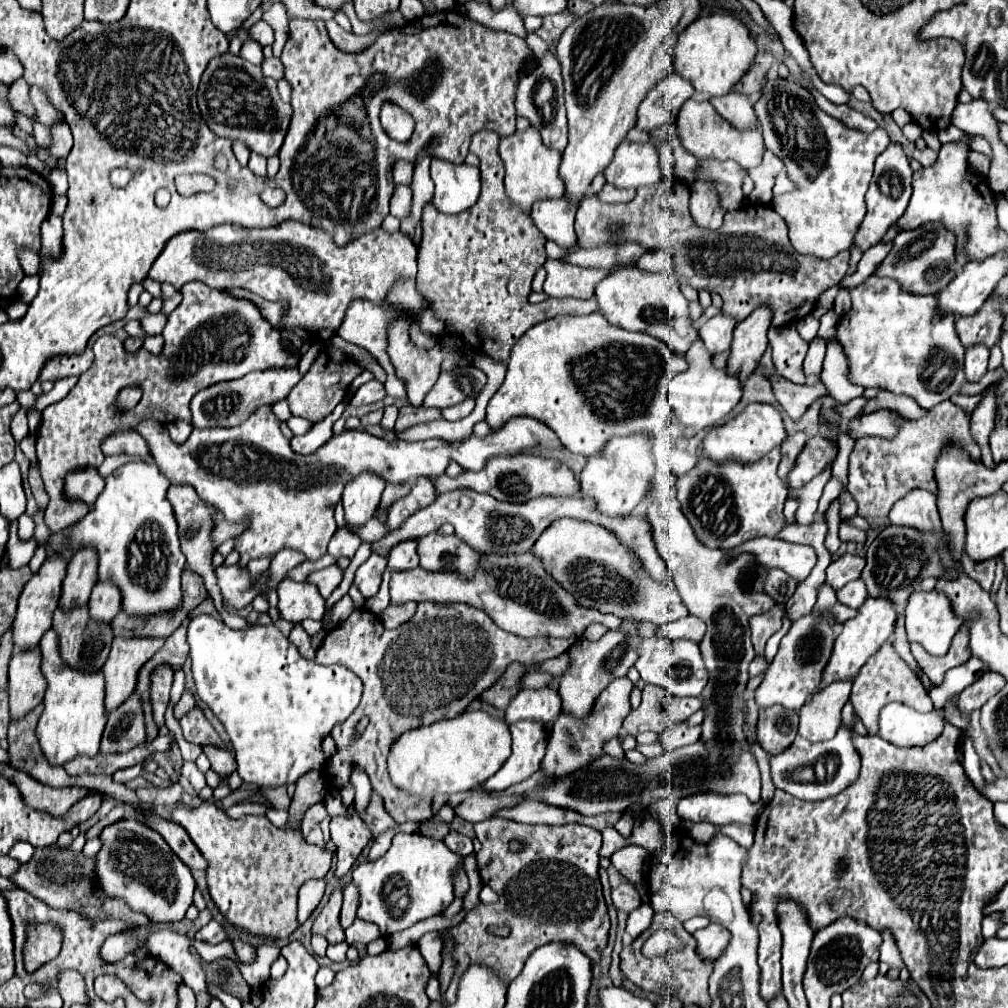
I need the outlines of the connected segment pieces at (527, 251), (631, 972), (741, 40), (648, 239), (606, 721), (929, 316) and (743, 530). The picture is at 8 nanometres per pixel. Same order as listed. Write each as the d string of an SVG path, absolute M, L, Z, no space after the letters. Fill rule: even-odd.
M479 131L473 137L473 153L479 157L481 165L481 197L479 203L471 211L463 211L459 215L443 215L433 209L433 205L425 207L421 225L423 225L423 239L419 243L419 273L415 277L415 289L423 295L423 299L433 309L435 317L443 321L445 329L465 339L469 347L479 349L481 353L489 355L491 359L499 359L503 363L509 361L509 351L515 345L515 341L533 325L557 317L557 315L587 315L597 311L597 301L581 301L581 299L565 299L565 303L529 303L531 293L531 281L539 267L543 267L547 255L545 255L545 241L543 235L539 235L539 229L535 227L533 219L527 211L511 203L511 199L505 201L505 189L503 189L503 161L499 159L497 145L499 135L491 131Z
M655 913L651 927L647 931L643 931L631 945L623 947L623 951L621 951L621 971L629 981L633 981L635 985L639 985L645 991L659 991L659 987L673 985L679 991L679 997L683 999L685 1005L687 1003L707 1003L707 1005L711 1003L709 993L707 993L707 979L711 975L709 973L711 967L713 967L713 961L711 963L695 963L695 941L683 929L683 925L667 913ZM659 929L671 931L671 935L675 935L683 943L683 949L675 951L675 953L665 953L659 957L643 957L643 953L641 953L643 943Z
M707 15L695 19L681 35L675 47L675 71L683 75L695 91L705 97L727 95L735 83L753 67L757 55L755 37L751 31L731 15Z
M661 181L655 187L641 187L637 191L637 197L631 203L619 203L619 205L607 205L601 203L599 197L587 197L583 199L577 219L575 219L575 233L577 241L581 247L597 247L601 243L613 243L613 241L635 241L641 243L645 249L667 249L673 247L675 251L675 267L677 275L681 281L687 281L693 289L707 289L709 293L719 293L723 299L723 313L733 315L737 321L743 321L753 309L767 305L771 307L775 319L773 327L783 327L787 323L793 323L795 319L807 317L813 307L817 297L835 285L835 279L843 279L849 275L849 251L843 251L835 255L835 259L815 259L811 255L799 255L791 247L787 239L787 223L775 215L775 211L769 205L747 205L743 209L731 211L725 215L723 227L719 231L703 231L701 227L695 227L691 223L691 213L689 213L689 187L685 183L673 181ZM611 223L619 223L621 229L617 235L607 233L607 227ZM805 265L811 265L813 273L805 275Z
M627 677L611 681L609 687L599 695L591 715L583 721L571 719L569 715L561 713L551 727L547 753L541 763L543 771L547 771L547 775L567 775L567 771L577 771L579 767L583 767L583 763L591 763L591 759L597 759L597 755L603 753L603 749L601 749L603 743L615 735L619 735L623 719L631 711L631 707L629 707L631 689L633 689L633 683Z
M871 275L851 291L851 311L839 319L837 341L849 359L849 377L863 387L879 387L895 395L907 395L917 401L921 409L933 409L937 403L949 399L953 393L981 393L995 379L981 379L971 383L963 373L963 345L955 335L953 315L937 315L935 295L913 295L901 289L895 279Z
M779 447L751 465L699 459L691 471L677 479L677 499L685 499L681 505L683 515L691 523L695 537L705 547L729 551L755 537L775 537L777 531L785 527L783 505L789 489L777 477L779 459Z

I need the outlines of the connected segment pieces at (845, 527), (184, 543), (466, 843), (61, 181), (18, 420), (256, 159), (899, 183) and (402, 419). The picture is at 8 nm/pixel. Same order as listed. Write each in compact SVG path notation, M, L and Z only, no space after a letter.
M841 522L839 526L839 537L841 541L856 543L865 543L867 540L865 531L854 528L845 522Z
M171 485L167 491L169 503L173 505L173 513L179 525L179 541L181 541L181 551L187 557L187 565L199 573L203 577L203 583L207 587L207 591L211 593L211 598L217 611L220 613L223 622L232 629L245 629L247 627L247 620L245 618L238 618L235 614L227 611L221 597L220 589L217 587L217 577L215 577L215 567L211 565L213 553L217 549L217 545L213 543L213 527L215 527L215 519L217 519L217 509L207 505L195 491L191 485Z
M454 831L448 833L444 839L444 843L446 843L447 847L451 851L461 855L462 857L466 857L474 852L472 840L469 837Z
M65 169L63 171L51 171L47 181L51 183L55 195L65 195L67 193L67 173L65 173Z
M21 407L21 411L15 413L15 417L11 419L11 433L17 441L21 441L27 433L29 433L29 427L27 427L27 409Z
M251 153L251 159L247 163L247 167L257 175L257 177L265 177L265 169L267 169L267 159L263 159L263 155L255 155Z
M889 145L875 161L875 173L869 185L869 191L865 195L865 203L867 203L867 215L863 219L863 227L859 227L859 239L855 239L855 247L859 247L861 251L867 251L869 247L877 245L885 231L905 213L907 203L911 199L911 167L909 167L909 159L903 153L901 145Z
M407 405L407 407L399 409L399 419L397 419L395 429L397 429L397 431L405 431L405 429L411 427L411 423L427 423L427 421L433 421L433 419L439 417L437 413L439 413L439 411L435 411L435 409L425 409L425 407L411 407L411 405Z

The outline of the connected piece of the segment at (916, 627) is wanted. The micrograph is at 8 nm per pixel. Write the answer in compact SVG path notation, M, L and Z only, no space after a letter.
M915 591L907 603L907 637L923 645L931 655L945 655L949 651L953 635L959 631L963 619L955 615L951 601L939 591Z

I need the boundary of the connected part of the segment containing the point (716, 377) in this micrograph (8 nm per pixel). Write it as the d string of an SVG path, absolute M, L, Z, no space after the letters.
M701 341L693 343L685 359L689 363L687 371L675 375L675 379L671 379L669 383L669 403L683 425L683 435L695 437L701 429L717 425L741 401L741 383L735 377L727 375L725 369L713 367L711 353L703 347Z

